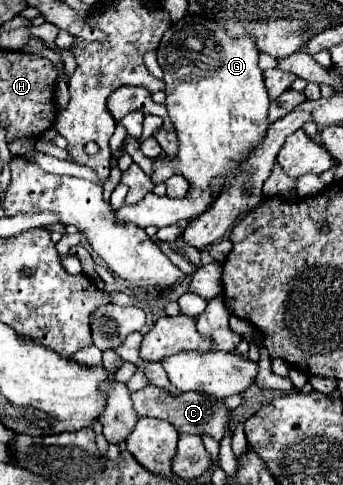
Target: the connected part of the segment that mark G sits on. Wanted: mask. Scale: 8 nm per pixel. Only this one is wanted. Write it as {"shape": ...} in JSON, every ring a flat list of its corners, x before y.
{"shape":[[184,16,176,26,172,26,158,46,158,64,164,70,164,82,166,82,166,110,174,124,174,130,178,134,178,154,176,158,164,156,154,160,154,172,152,182,158,184,158,180,166,180,172,174,180,174,186,180,190,180,190,190,184,198,173,199,168,196,156,196,153,192,148,193,142,201,134,205,122,205,116,211,116,217,126,222,132,222,140,228,148,226,170,226,180,220,196,218,204,210,208,210,212,198,216,196,212,188,212,180,220,178,220,190,226,190,230,182,240,174,242,164,246,158,256,150,268,130,268,104,270,98,266,94,266,86,262,82,262,70,258,68,258,48,254,46,254,38,238,38,232,40,216,22,210,22,206,18,198,16]]}

